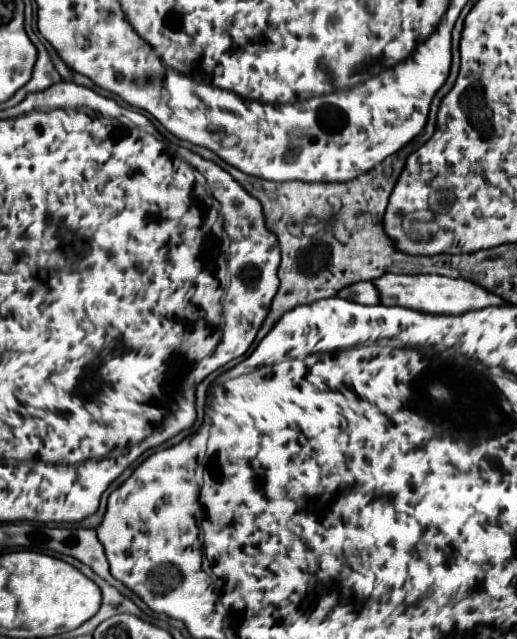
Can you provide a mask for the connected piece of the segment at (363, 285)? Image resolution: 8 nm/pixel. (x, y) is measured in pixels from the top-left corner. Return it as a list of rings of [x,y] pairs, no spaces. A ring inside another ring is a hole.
[[[355,282],[355,286],[347,286],[339,290],[337,296],[359,304],[379,304],[379,294],[371,282]]]

